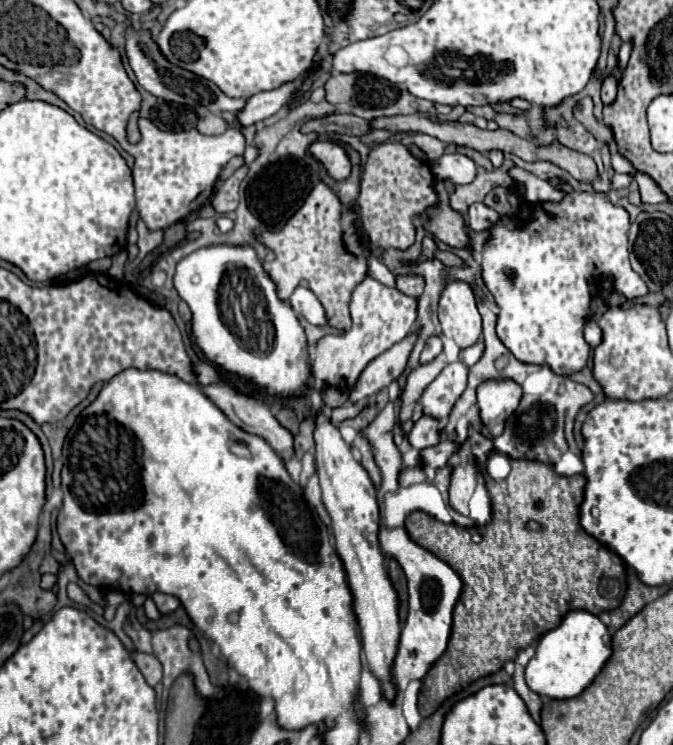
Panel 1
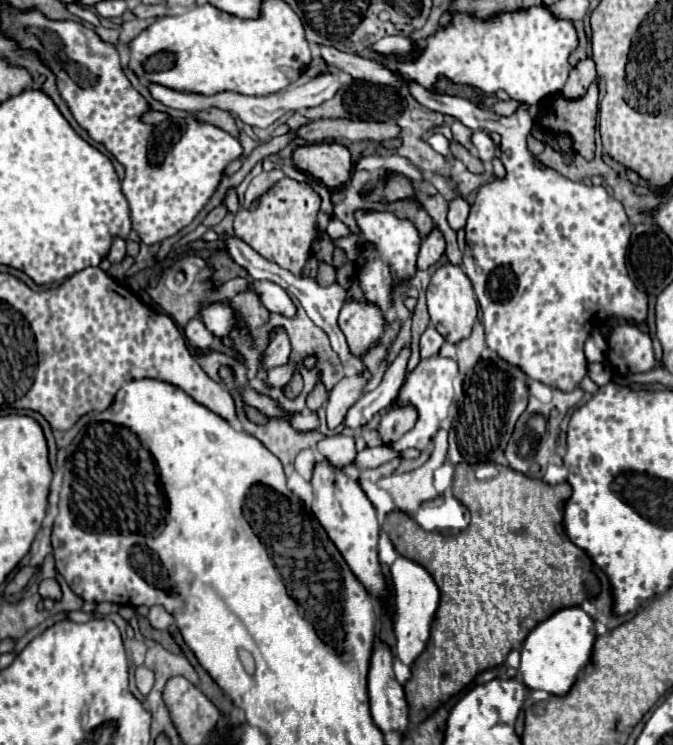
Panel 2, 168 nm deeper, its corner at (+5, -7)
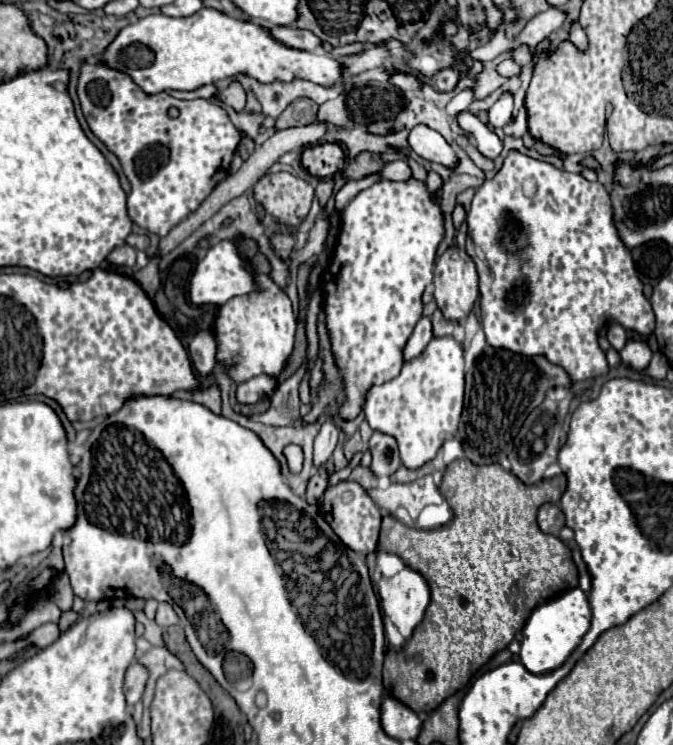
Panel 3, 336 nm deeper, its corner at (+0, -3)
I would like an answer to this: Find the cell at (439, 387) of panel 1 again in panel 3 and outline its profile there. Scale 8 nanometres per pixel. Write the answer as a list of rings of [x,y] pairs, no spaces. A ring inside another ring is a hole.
[[[378,430],[370,438],[370,452],[372,452],[372,472],[376,476],[390,476],[394,474],[400,464],[400,452],[396,450],[396,438],[390,434],[380,434]]]

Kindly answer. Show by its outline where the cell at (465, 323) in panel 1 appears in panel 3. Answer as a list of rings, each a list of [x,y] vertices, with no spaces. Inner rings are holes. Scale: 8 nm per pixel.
[[[450,246],[434,264],[434,300],[440,312],[444,314],[444,318],[462,324],[472,312],[478,294],[478,274],[472,258],[464,252],[464,248]]]

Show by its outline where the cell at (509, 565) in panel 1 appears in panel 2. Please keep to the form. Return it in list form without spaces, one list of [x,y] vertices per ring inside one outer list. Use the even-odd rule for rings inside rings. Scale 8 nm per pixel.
[[[467,462],[455,466],[451,490],[471,514],[469,526],[455,536],[425,532],[401,510],[389,512],[383,522],[383,532],[395,550],[403,558],[421,564],[433,576],[441,592],[429,642],[421,656],[413,662],[411,678],[405,682],[405,696],[411,708],[409,720],[413,724],[421,724],[429,718],[441,702],[461,692],[479,672],[503,664],[507,654],[511,650],[519,650],[527,634],[539,622],[561,608],[579,606],[589,592],[599,592],[599,580],[591,570],[589,556],[567,538],[563,528],[563,510],[565,500],[571,496],[571,486],[567,482],[563,482],[563,486],[549,486],[503,466],[497,470],[499,474],[495,478],[477,480],[475,470],[467,466]]]

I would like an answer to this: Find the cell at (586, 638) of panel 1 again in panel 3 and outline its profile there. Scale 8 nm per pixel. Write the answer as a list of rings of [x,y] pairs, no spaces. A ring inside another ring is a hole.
[[[580,588],[566,590],[562,596],[554,598],[552,602],[538,606],[522,628],[520,660],[526,666],[526,670],[530,670],[532,674],[548,674],[560,668],[570,658],[572,650],[580,644],[582,636],[588,632],[590,620],[592,620],[590,602]]]

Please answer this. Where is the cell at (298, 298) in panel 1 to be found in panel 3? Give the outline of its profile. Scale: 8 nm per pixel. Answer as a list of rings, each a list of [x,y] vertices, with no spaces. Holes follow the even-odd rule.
[[[220,242],[216,246],[210,246],[206,258],[202,258],[198,262],[198,266],[194,268],[194,274],[190,278],[190,300],[196,306],[204,306],[204,304],[224,304],[234,296],[242,296],[248,292],[258,290],[256,278],[252,272],[246,270],[244,260],[238,256],[238,250],[234,246],[234,242]]]

